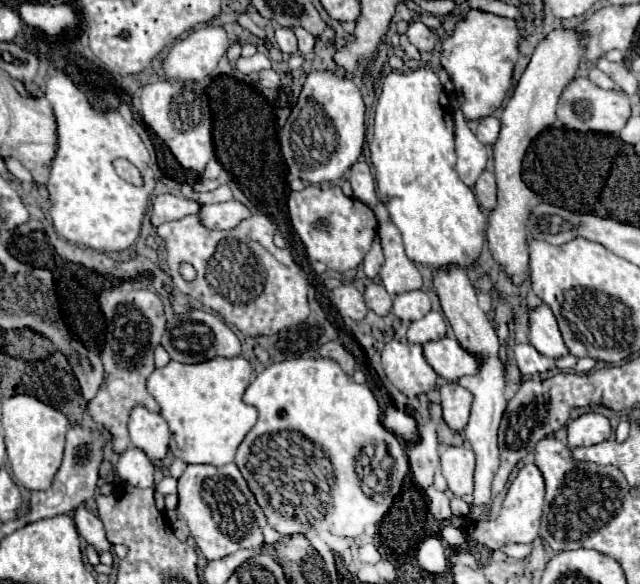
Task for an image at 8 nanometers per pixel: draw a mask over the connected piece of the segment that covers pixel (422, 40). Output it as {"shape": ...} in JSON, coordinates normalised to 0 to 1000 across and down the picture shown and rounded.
{"shape":[[[644,38],[644,41],[638,45],[634,62],[638,62],[638,68],[641,68],[656,89],[672,89],[672,86],[678,82],[678,75],[681,75],[678,55],[675,55],[666,41],[659,41],[659,38]]]}

